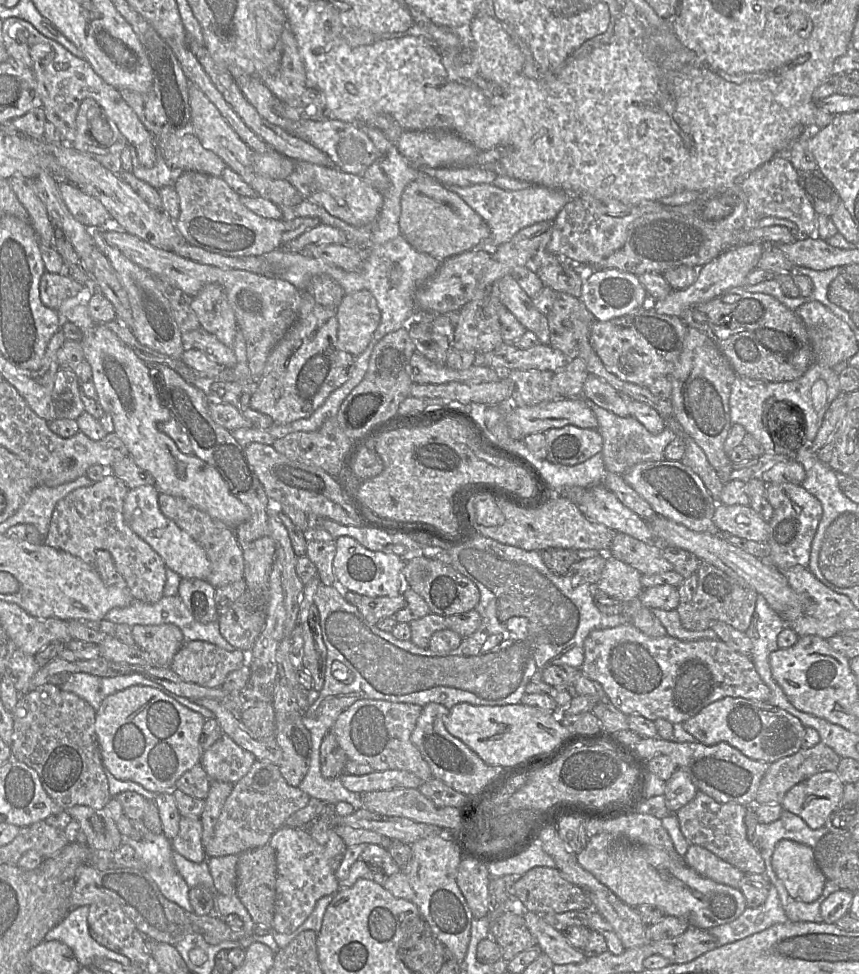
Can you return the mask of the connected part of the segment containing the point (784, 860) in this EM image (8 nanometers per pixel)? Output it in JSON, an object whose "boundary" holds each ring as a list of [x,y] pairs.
{"boundary":[[[780,840],[774,848],[771,864],[793,898],[813,902],[822,894],[826,878],[816,864],[811,847]]]}

